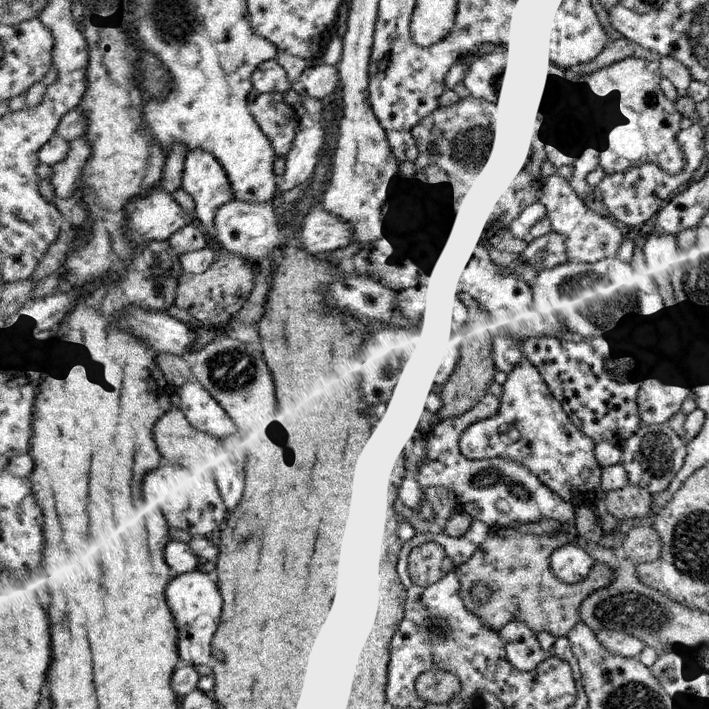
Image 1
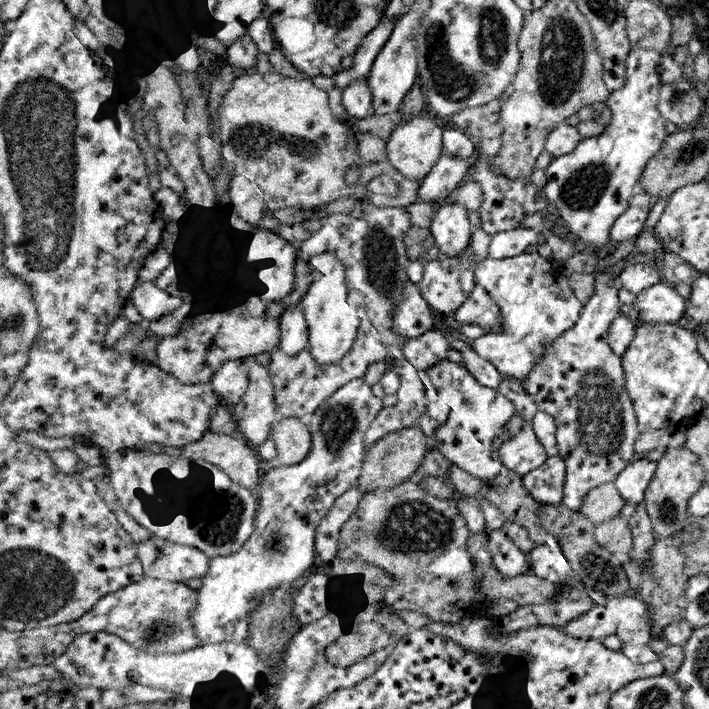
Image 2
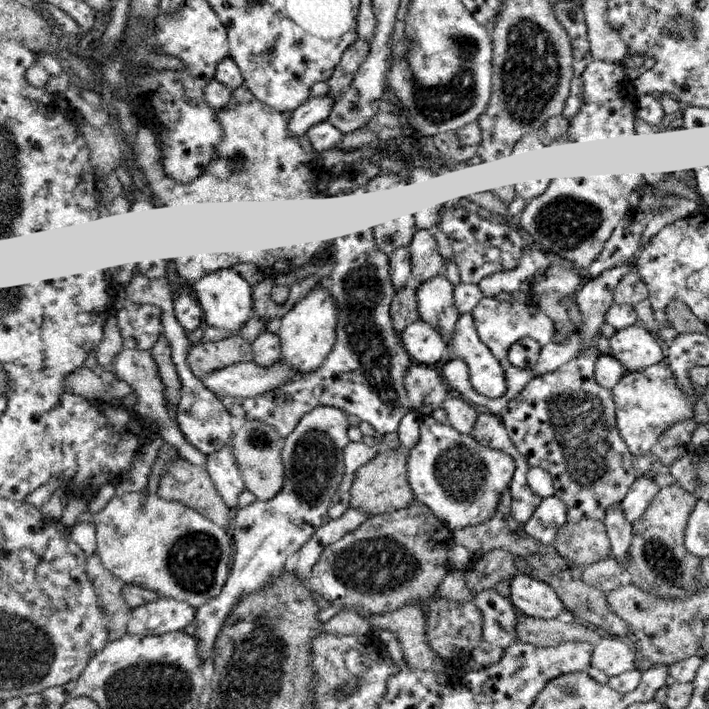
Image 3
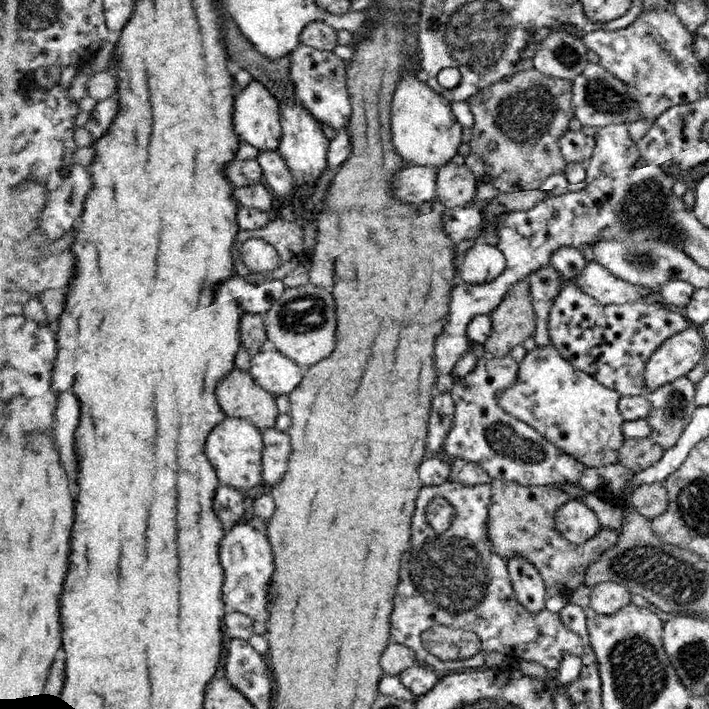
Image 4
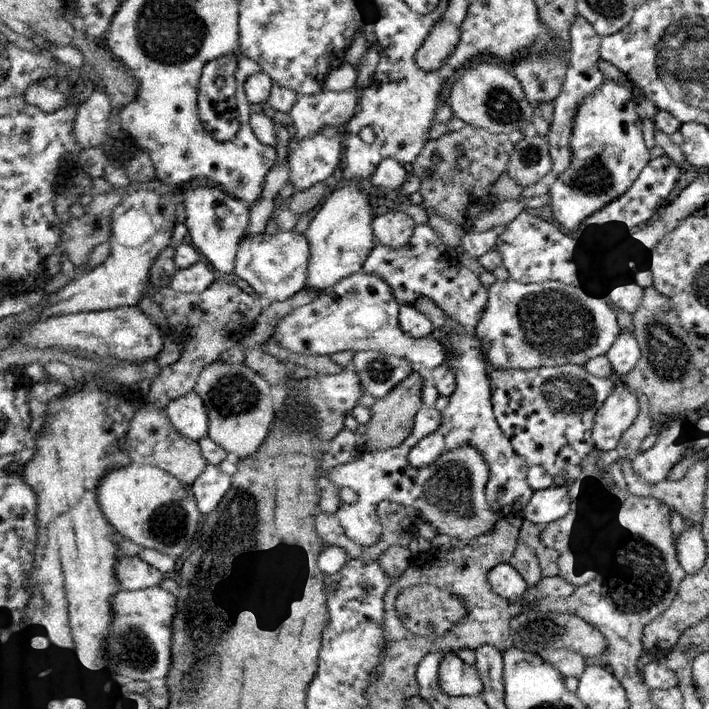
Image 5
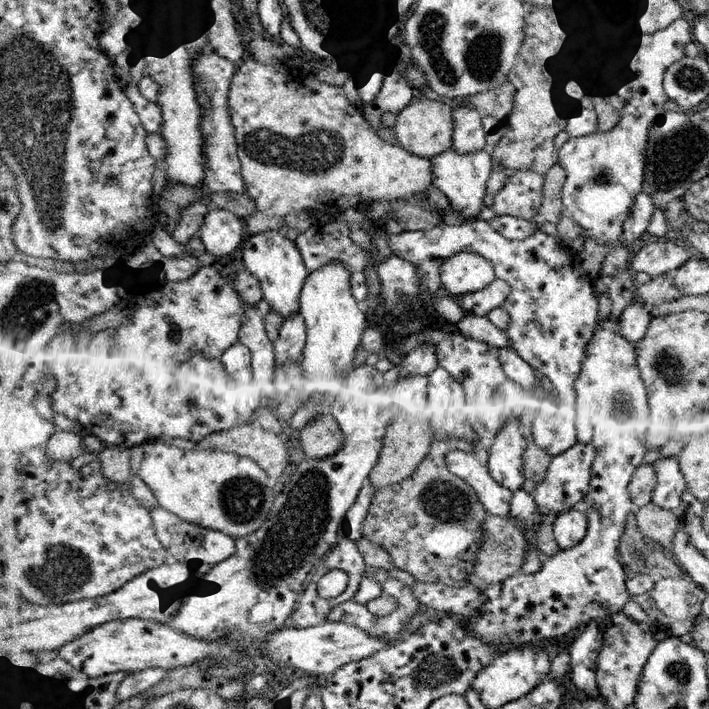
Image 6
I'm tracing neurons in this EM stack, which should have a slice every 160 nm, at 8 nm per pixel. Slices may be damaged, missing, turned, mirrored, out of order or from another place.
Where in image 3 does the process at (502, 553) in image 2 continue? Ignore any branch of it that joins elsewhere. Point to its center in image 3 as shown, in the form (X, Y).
(500, 620)

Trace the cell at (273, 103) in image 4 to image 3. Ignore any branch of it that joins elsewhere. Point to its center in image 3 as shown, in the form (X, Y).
(227, 299)

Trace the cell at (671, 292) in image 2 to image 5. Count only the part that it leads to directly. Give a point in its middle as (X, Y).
(624, 356)

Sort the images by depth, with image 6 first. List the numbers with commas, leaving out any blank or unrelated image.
6, 2, 3, 5, 1, 4

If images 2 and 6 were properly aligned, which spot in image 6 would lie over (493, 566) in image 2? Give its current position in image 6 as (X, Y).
(517, 538)

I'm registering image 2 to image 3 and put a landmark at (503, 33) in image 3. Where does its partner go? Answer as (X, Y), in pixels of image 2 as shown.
(538, 11)

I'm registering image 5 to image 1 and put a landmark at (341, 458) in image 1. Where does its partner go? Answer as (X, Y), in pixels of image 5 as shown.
(315, 484)

